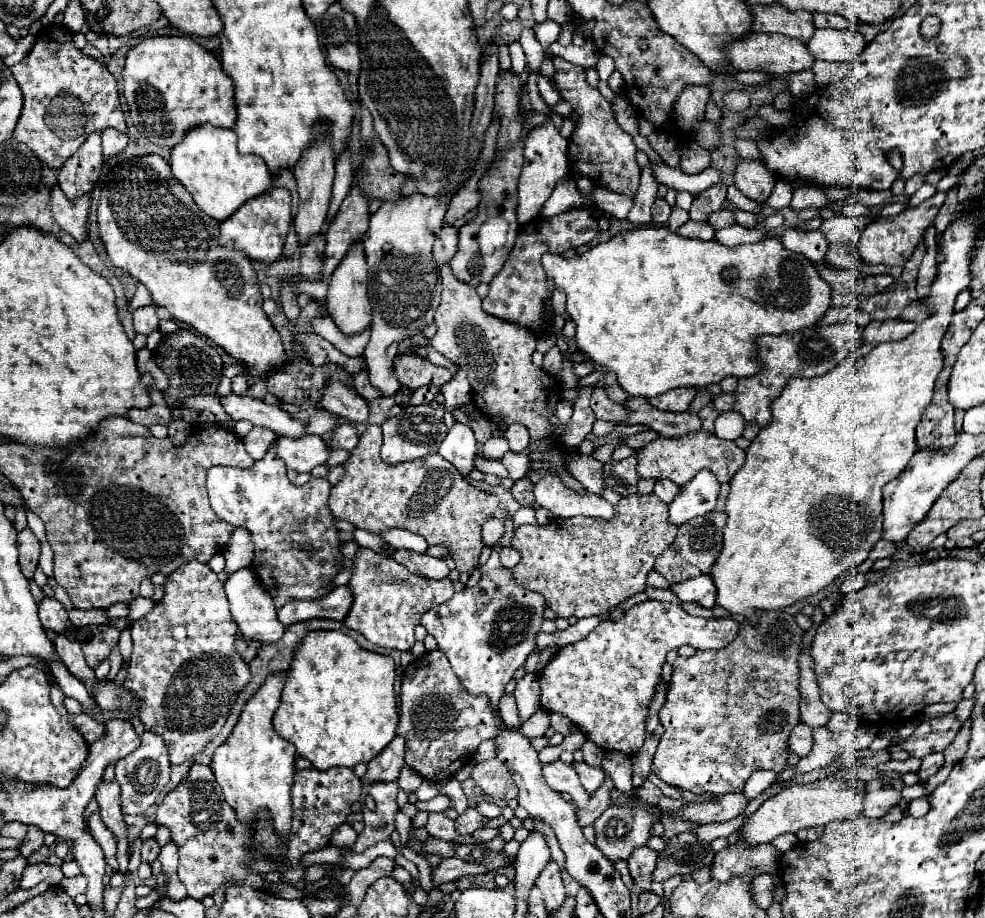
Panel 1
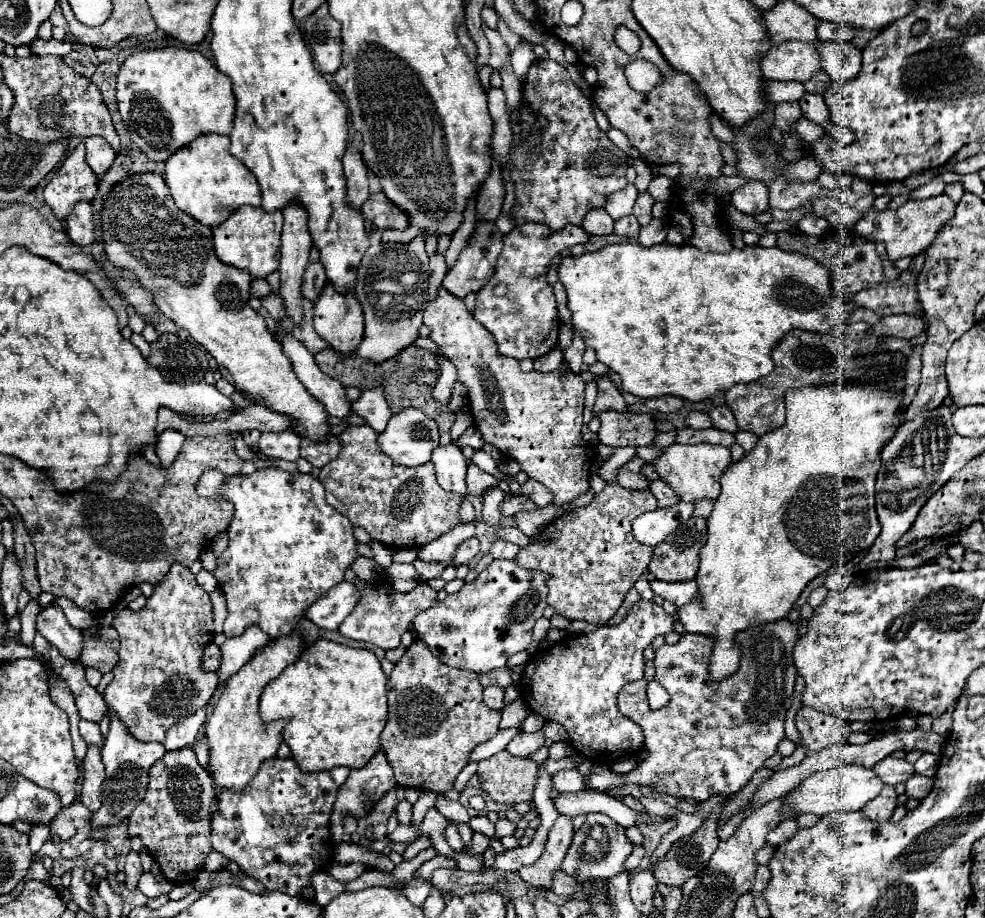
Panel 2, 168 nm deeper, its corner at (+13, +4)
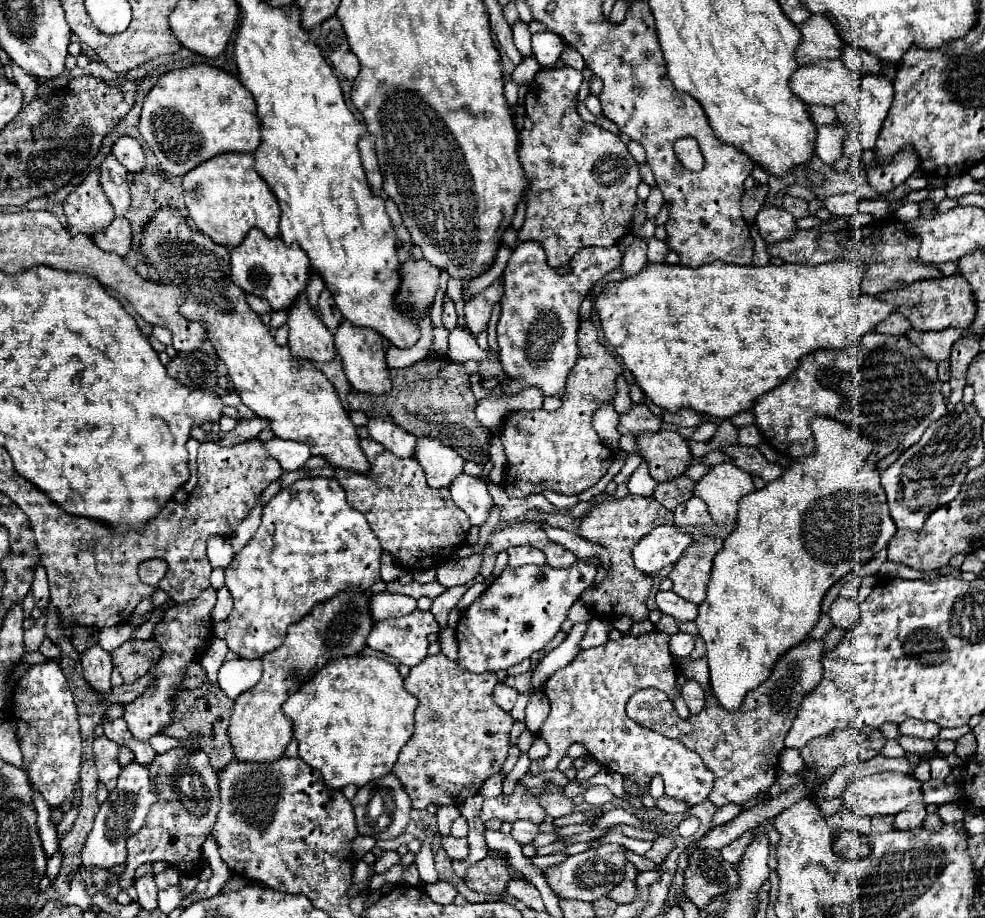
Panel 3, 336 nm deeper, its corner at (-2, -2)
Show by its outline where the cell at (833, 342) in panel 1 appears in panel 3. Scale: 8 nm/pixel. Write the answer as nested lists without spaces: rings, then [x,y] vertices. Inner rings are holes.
[[[869,333],[861,339],[861,343],[847,349],[819,349],[803,357],[799,369],[783,385],[767,391],[755,401],[753,413],[755,425],[763,433],[765,441],[785,457],[811,457],[815,451],[815,439],[809,423],[815,417],[827,417],[839,423],[847,423],[855,435],[871,439],[875,443],[879,461],[897,449],[907,451],[907,447],[913,447],[921,439],[923,431],[947,413],[947,405],[945,397],[941,395],[941,381],[937,377],[935,361],[929,361],[905,335],[895,337]]]

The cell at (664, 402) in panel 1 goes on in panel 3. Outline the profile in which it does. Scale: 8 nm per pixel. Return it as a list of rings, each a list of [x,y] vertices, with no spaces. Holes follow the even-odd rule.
[[[647,401],[647,407],[651,409],[653,415],[661,417],[665,423],[673,423],[673,425],[679,425],[679,427],[697,427],[701,423],[701,415],[691,411],[691,409],[683,409],[683,411],[677,411],[677,413],[669,413],[661,407],[657,407],[655,403]]]

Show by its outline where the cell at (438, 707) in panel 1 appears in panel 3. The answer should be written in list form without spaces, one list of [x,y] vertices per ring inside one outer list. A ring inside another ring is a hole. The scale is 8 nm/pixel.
[[[443,653],[429,655],[423,663],[411,667],[405,679],[405,689],[417,697],[419,707],[415,711],[415,735],[399,753],[399,761],[393,767],[393,775],[399,779],[411,799],[413,809],[425,809],[427,805],[457,805],[477,795],[481,785],[501,771],[509,751],[509,731],[513,719],[509,713],[493,703],[493,687],[497,685],[495,673],[469,673]]]

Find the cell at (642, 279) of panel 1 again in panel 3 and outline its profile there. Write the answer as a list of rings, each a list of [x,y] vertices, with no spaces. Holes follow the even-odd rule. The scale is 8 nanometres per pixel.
[[[861,259],[855,261],[831,261],[823,263],[817,267],[809,265],[795,265],[795,263],[785,263],[785,265],[767,265],[767,267],[739,267],[739,265],[729,265],[723,261],[707,263],[703,267],[681,267],[681,265],[665,265],[665,263],[647,263],[645,269],[629,279],[609,283],[601,295],[595,297],[595,309],[599,311],[601,327],[605,333],[607,343],[613,347],[613,351],[621,357],[623,365],[633,373],[637,385],[643,389],[643,393],[659,407],[675,413],[683,407],[689,407],[697,413],[711,415],[717,419],[729,419],[741,411],[749,411],[755,403],[755,399],[775,387],[779,387],[801,363],[801,357],[817,351],[817,349],[845,349],[851,343],[857,343],[863,335],[875,331],[875,327],[885,321],[893,311],[895,305],[887,301],[879,301],[877,297],[869,297],[863,293],[861,283],[865,277],[867,265]]]

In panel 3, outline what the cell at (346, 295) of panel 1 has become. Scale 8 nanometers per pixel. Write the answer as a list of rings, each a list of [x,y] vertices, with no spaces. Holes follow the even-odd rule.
[[[343,321],[337,331],[335,331],[335,347],[337,347],[337,355],[343,363],[347,381],[351,385],[353,391],[359,393],[371,393],[371,395],[381,395],[385,391],[391,389],[391,377],[389,377],[389,367],[385,363],[385,353],[387,353],[387,343],[383,341],[383,337],[375,331],[369,329],[361,329],[351,325],[349,321]]]

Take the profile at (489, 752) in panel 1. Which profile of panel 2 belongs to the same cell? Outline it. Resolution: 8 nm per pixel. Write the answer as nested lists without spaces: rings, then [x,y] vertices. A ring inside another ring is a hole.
[[[484,687],[484,703],[490,707],[490,709],[496,709],[496,711],[502,711],[504,709],[504,689],[502,687]]]

